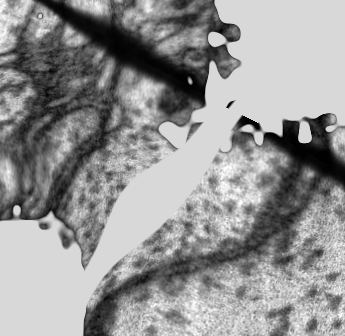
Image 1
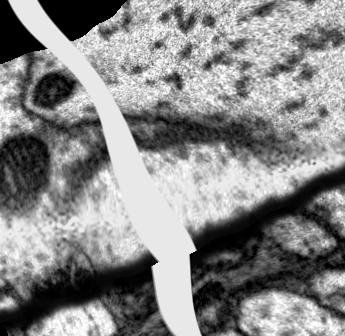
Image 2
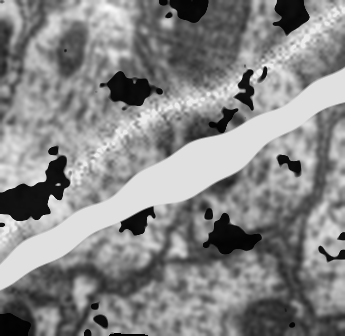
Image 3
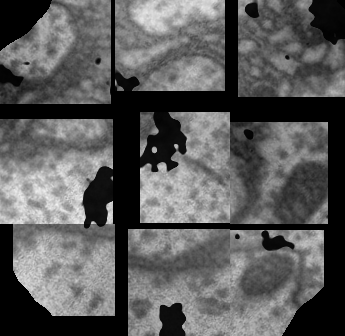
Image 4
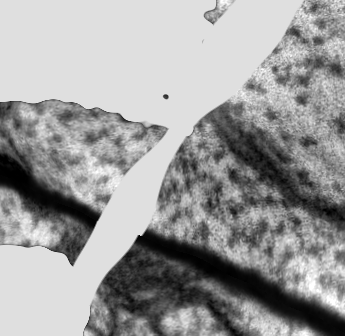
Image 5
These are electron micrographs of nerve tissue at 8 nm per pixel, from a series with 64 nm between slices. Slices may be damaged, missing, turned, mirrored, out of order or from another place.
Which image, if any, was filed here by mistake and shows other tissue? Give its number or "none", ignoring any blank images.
3

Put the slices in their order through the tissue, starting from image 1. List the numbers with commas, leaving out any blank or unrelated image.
1, 4, 2, 5

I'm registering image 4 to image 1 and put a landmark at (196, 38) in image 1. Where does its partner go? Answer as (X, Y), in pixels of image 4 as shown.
(298, 70)

